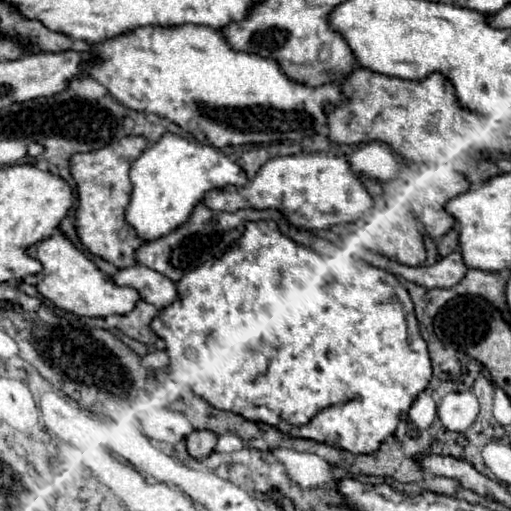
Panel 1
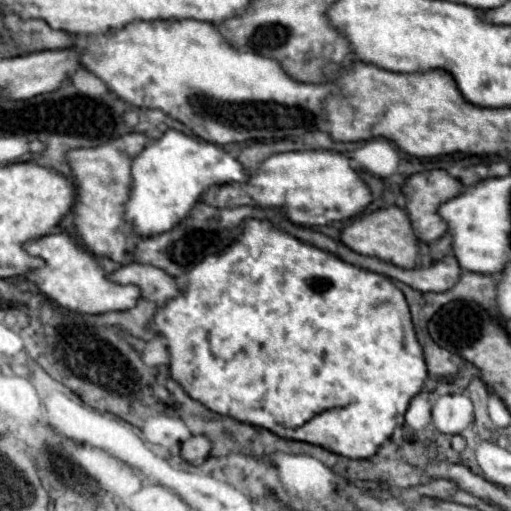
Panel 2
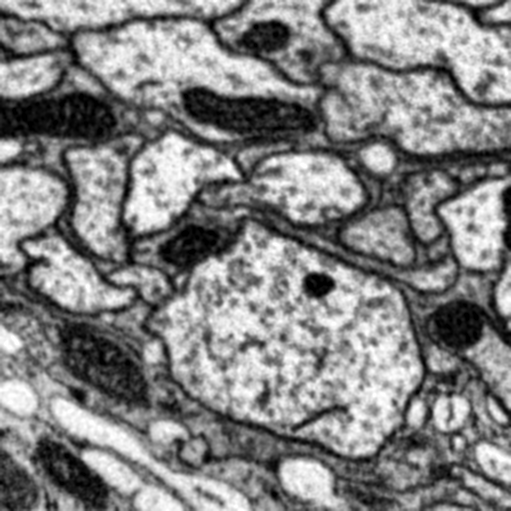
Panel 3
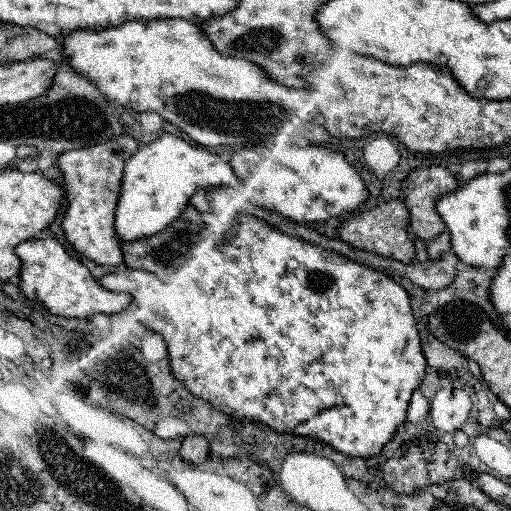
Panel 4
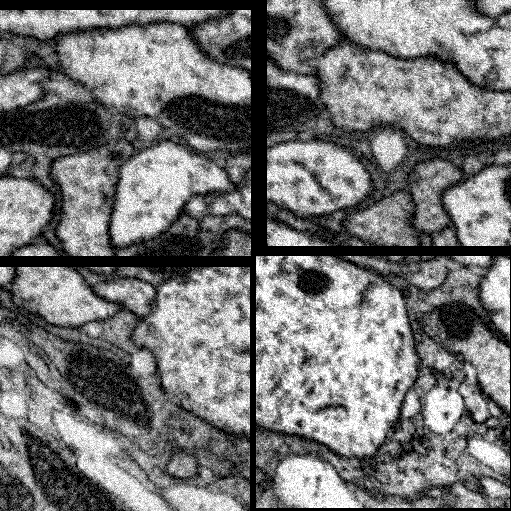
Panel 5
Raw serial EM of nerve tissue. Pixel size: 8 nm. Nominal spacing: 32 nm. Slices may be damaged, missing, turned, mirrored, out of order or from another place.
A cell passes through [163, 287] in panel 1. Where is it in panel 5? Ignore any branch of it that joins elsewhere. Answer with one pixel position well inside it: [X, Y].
[138, 296]

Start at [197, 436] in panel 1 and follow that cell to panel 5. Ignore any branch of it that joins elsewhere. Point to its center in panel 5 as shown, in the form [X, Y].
[184, 466]

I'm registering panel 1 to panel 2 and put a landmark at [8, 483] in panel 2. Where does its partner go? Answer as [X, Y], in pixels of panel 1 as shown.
[5, 487]

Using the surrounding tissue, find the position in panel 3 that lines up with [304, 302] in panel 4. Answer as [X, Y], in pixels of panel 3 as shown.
[301, 306]

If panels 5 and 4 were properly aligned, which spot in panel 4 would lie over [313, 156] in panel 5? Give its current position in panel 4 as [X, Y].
[305, 162]

